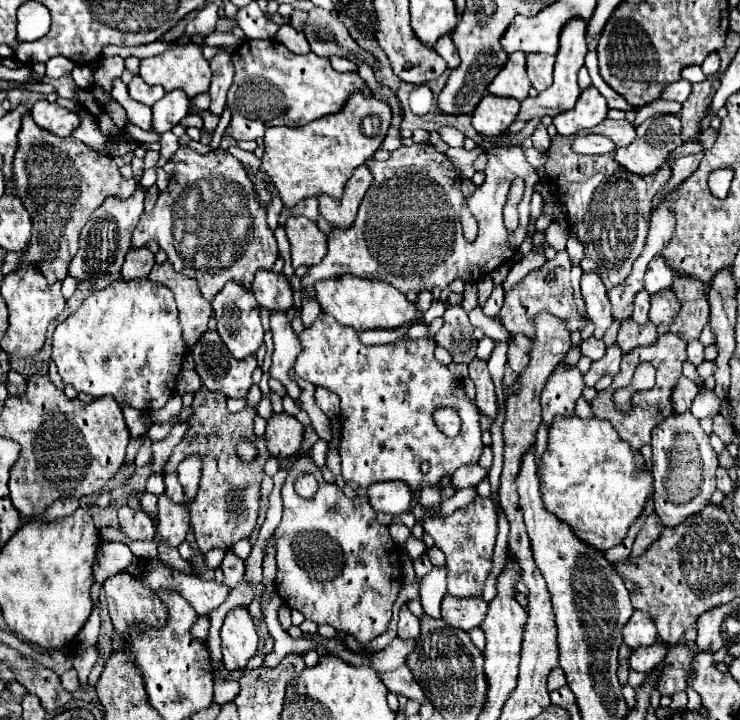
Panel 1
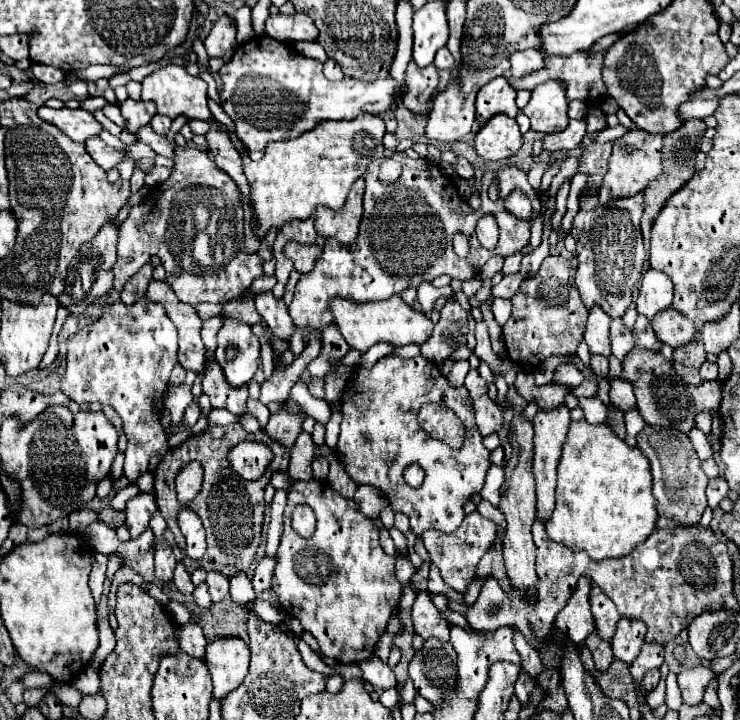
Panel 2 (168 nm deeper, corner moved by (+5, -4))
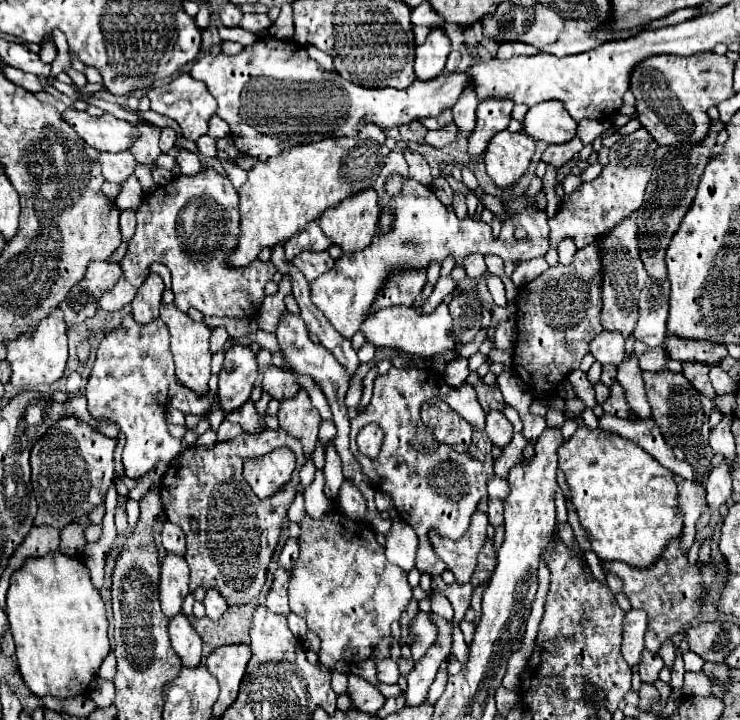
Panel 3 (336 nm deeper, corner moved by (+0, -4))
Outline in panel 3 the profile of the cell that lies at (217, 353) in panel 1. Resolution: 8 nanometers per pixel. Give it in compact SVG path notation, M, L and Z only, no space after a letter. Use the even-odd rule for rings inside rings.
M250 400L240 410L232 412L232 414L226 414L226 420L234 422L234 424L240 424L246 434L256 434L256 432L262 432L266 428L264 416L260 416L256 412L256 408L254 408L254 404Z

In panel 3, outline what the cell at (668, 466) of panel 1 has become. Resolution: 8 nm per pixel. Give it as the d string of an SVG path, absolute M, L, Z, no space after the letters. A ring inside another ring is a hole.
M676 476L676 480L680 488L678 502L684 514L684 534L681 536L680 547L688 552L695 540L696 520L706 508L706 494L704 494L704 486L698 486L694 480L684 480L680 476Z

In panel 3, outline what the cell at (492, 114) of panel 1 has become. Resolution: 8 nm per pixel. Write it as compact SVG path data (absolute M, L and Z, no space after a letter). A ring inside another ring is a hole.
M498 132L484 152L486 172L500 190L512 190L528 170L534 156L534 140L526 134Z

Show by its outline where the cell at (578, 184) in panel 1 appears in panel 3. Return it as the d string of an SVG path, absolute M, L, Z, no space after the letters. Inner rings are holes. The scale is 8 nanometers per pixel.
M624 218L608 236L600 238L602 242L602 266L604 266L604 284L602 284L602 326L606 330L616 330L624 338L630 338L638 320L638 294L648 280L646 268L640 260L636 246L638 226L634 218Z

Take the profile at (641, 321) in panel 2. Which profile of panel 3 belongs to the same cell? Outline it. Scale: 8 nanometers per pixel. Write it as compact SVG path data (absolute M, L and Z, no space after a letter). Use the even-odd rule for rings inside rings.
M636 342L634 344L636 356L638 356L638 366L642 370L650 370L650 372L658 372L664 368L664 364L668 362L668 354L664 352L662 346L658 348L650 348L644 342Z

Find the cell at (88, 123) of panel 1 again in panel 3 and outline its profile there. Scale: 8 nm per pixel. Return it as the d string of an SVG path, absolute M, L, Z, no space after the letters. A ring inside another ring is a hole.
M102 152L100 154L100 166L102 166L102 174L108 182L114 184L124 184L128 180L128 176L134 174L136 168L136 160L132 156L132 152Z

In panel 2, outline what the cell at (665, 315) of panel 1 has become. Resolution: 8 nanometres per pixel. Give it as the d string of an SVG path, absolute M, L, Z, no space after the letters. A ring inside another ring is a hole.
M673 308L657 314L657 318L651 320L651 326L653 326L657 338L661 342L669 344L671 348L687 344L687 342L695 340L695 336L699 334L697 324L693 320L685 318L683 314L677 314L677 310L673 310Z

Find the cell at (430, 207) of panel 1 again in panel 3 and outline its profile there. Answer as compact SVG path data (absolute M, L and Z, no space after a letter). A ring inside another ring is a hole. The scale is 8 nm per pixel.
M390 152L386 156L386 164L374 184L374 190L382 196L382 204L388 204L394 208L394 222L392 230L386 234L376 234L374 242L362 250L362 252L352 252L344 254L340 260L336 260L334 270L328 274L322 274L318 280L310 284L312 288L312 302L324 312L324 316L330 320L330 324L344 336L352 338L358 328L360 328L360 318L366 316L370 310L378 290L382 288L382 282L396 272L404 268L426 268L430 262L442 262L448 254L456 258L456 264L462 266L462 260L472 254L472 252L482 252L482 254L496 254L502 260L512 260L512 262L524 262L530 258L544 256L550 248L550 228L546 220L546 212L538 212L534 206L524 210L524 204L528 202L528 196L518 198L516 202L508 202L506 206L510 210L520 210L518 214L512 216L512 220L502 224L500 238L492 238L492 230L488 224L472 218L456 218L452 208L446 208L432 188L422 186L414 178L408 176L408 164L402 154ZM400 174L404 176L402 190L388 198L384 192L384 182L392 176ZM516 226L522 226L526 230L526 240L516 240L514 230Z

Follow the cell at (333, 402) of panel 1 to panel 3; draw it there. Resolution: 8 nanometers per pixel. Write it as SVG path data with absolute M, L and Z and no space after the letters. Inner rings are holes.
M322 470L316 472L314 482L306 488L304 492L304 500L306 500L306 514L314 520L322 520L332 508L332 500L326 498L324 494L324 474Z

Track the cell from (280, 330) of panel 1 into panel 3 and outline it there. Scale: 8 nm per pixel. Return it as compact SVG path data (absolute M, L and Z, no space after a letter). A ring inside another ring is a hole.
M322 420L322 423L319 428L318 438L322 442L322 448L326 452L326 448L332 444L336 436L336 428L334 428L333 420Z

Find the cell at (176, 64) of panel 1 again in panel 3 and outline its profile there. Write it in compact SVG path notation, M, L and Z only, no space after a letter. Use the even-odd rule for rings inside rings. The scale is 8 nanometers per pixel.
M182 74L182 76L174 78L164 88L152 88L148 92L148 98L150 98L150 108L162 116L176 120L178 126L182 128L182 134L188 140L198 140L200 136L204 136L208 132L208 120L216 112L216 102L214 102L212 94L206 90L204 82L190 78L190 74Z

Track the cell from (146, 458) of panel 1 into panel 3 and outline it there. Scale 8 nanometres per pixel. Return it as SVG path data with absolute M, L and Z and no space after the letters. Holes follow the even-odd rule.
M132 316L124 318L118 330L112 330L106 334L98 348L98 356L94 362L94 368L90 372L88 384L86 384L86 398L88 398L88 410L96 420L116 422L120 432L126 436L126 446L122 454L124 472L128 478L142 478L148 474L156 462L172 462L182 452L182 442L172 438L166 428L166 408L168 408L168 384L174 380L174 362L168 346L168 330L164 322L158 318L146 326L136 324Z

